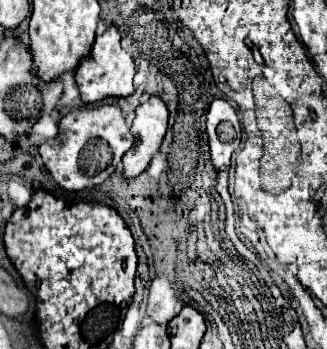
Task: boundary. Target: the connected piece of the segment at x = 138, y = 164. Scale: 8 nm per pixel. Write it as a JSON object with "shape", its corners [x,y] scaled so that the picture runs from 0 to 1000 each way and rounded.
{"shape":[[[465,275],[422,304],[410,355],[398,367],[410,390],[410,424],[391,430],[373,458],[373,504],[385,516],[422,510],[453,481],[459,458],[471,453],[471,441],[495,413],[508,361],[514,361],[514,315],[483,275]]]}

